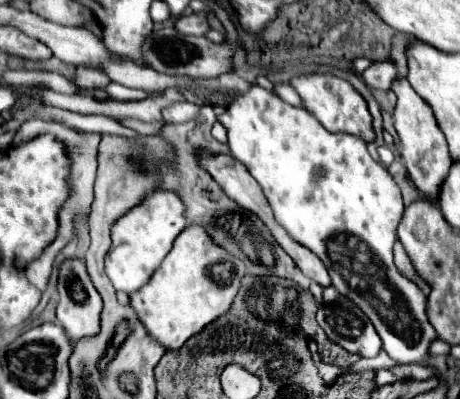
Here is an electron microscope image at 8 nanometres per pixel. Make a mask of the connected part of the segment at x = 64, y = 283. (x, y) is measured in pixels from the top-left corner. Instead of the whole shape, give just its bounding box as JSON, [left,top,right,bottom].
[56,260,102,342]

